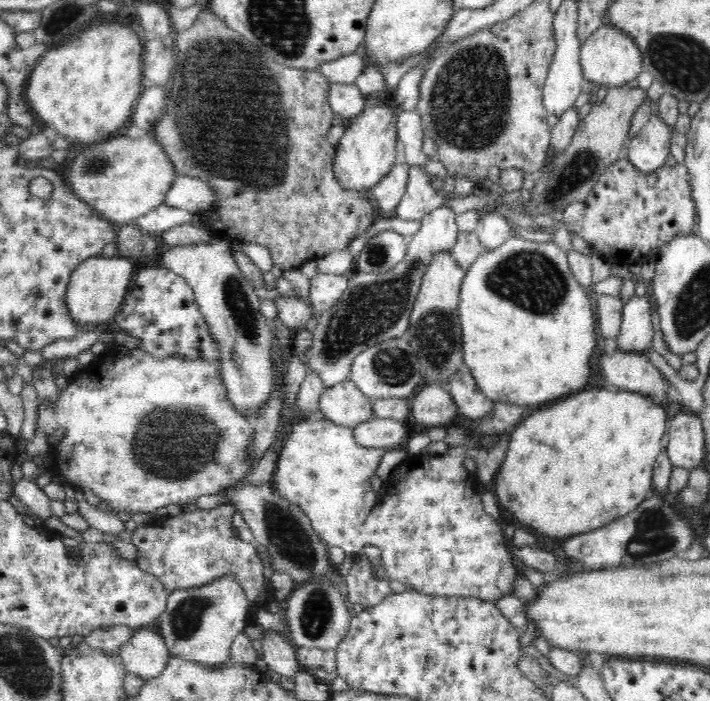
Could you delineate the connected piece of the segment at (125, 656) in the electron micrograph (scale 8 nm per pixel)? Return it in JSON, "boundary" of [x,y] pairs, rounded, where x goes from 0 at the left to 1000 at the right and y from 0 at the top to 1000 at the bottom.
{"boundary":[[[189,894],[187,906],[179,914],[177,919],[172,919],[166,936],[169,936],[172,947],[180,960],[208,969],[210,966],[223,964],[231,956],[239,936],[221,897]]]}

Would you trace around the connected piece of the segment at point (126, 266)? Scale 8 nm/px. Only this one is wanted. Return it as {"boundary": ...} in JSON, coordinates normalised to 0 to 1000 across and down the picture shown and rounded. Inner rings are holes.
{"boundary":[[[135,364],[124,367],[108,377],[94,408],[94,439],[100,454],[120,468],[149,464],[169,444],[175,422],[180,419],[183,397],[190,391],[196,374],[180,367],[162,364],[146,367]]]}

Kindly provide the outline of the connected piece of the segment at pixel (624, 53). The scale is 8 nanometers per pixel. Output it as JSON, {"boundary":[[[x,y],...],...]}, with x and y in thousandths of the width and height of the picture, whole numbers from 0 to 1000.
{"boundary":[[[846,37],[817,68],[817,96],[824,117],[837,117],[842,124],[876,124],[883,117],[893,116],[906,96],[903,73],[883,50],[865,44],[862,39]]]}

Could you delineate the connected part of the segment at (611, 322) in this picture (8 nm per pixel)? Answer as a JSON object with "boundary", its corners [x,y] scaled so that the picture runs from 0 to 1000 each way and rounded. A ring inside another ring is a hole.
{"boundary":[[[842,419],[841,424],[839,448],[845,479],[868,482],[875,469],[879,431],[873,422]]]}

